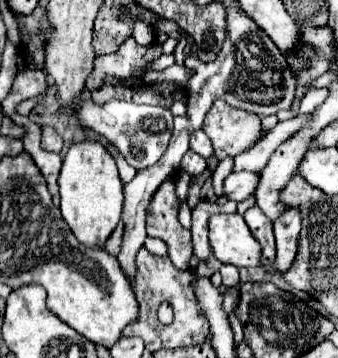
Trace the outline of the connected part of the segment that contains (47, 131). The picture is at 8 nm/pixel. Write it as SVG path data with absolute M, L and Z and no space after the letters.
M42 126L42 148L48 152L60 152L62 138L52 126Z

